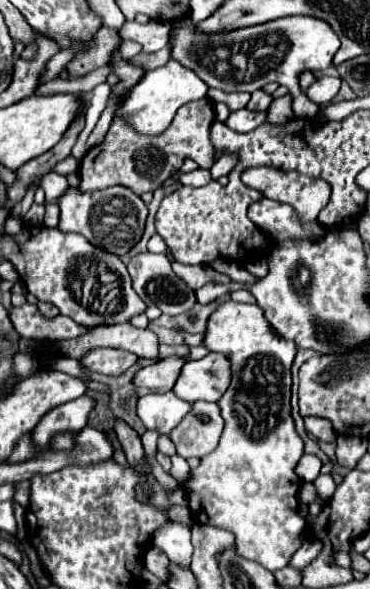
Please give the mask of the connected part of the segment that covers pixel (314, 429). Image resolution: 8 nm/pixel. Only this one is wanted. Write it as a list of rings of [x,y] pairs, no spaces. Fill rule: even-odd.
[[[307,416],[307,418],[305,418],[305,430],[307,430],[311,436],[315,436],[317,440],[335,442],[335,438],[337,438],[335,430],[331,428],[331,422],[329,422],[329,420],[323,420],[323,418]]]

